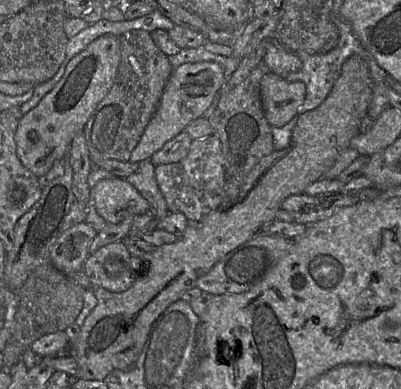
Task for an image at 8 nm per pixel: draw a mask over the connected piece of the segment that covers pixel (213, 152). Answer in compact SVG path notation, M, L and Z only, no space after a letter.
M215 134L193 140L187 156L182 161L158 165L154 172L169 213L183 213L190 223L197 223L207 214L221 207L224 189L224 156L220 140Z

